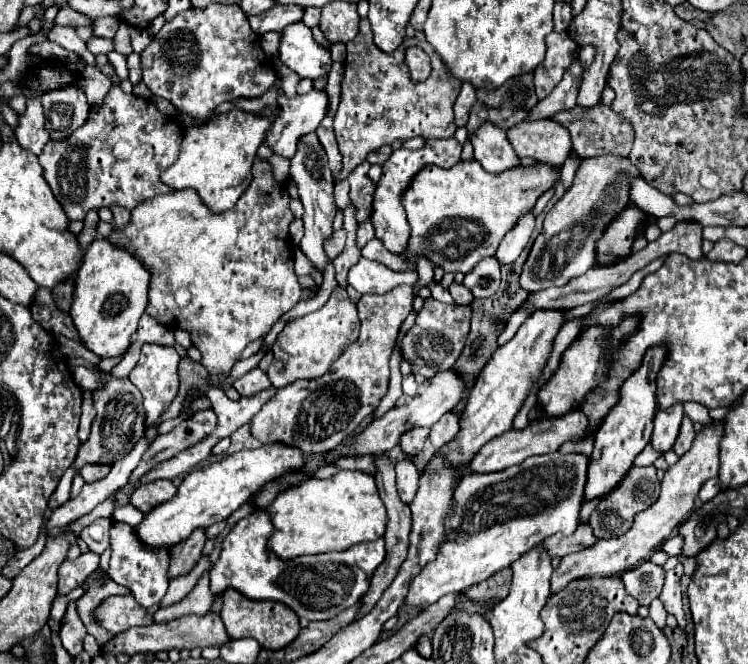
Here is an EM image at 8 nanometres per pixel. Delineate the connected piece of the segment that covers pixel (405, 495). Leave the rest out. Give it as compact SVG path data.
M405 458L395 464L395 472L397 472L399 498L403 498L403 502L411 504L411 498L415 498L415 490L419 488L419 470L415 468L411 458Z

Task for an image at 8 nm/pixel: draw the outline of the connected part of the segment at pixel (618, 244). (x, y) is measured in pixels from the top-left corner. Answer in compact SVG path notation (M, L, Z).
M631 204L623 218L615 218L611 230L607 230L607 236L603 236L603 242L597 246L597 264L607 266L629 256L635 240L635 226L639 226L639 218L643 218L643 214L643 210Z

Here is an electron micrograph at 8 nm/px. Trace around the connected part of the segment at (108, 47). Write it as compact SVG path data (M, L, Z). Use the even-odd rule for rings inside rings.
M91 38L89 42L87 42L87 48L89 48L89 52L93 52L93 54L107 54L107 52L111 52L113 50L113 40L103 40L103 38Z

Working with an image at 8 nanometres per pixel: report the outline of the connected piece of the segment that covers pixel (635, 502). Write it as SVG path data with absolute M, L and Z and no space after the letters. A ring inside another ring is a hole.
M633 466L623 478L623 482L593 510L589 518L589 526L593 528L593 534L599 540L621 536L631 528L635 514L649 508L657 498L659 498L659 480L655 476L655 466L645 466L645 468Z

